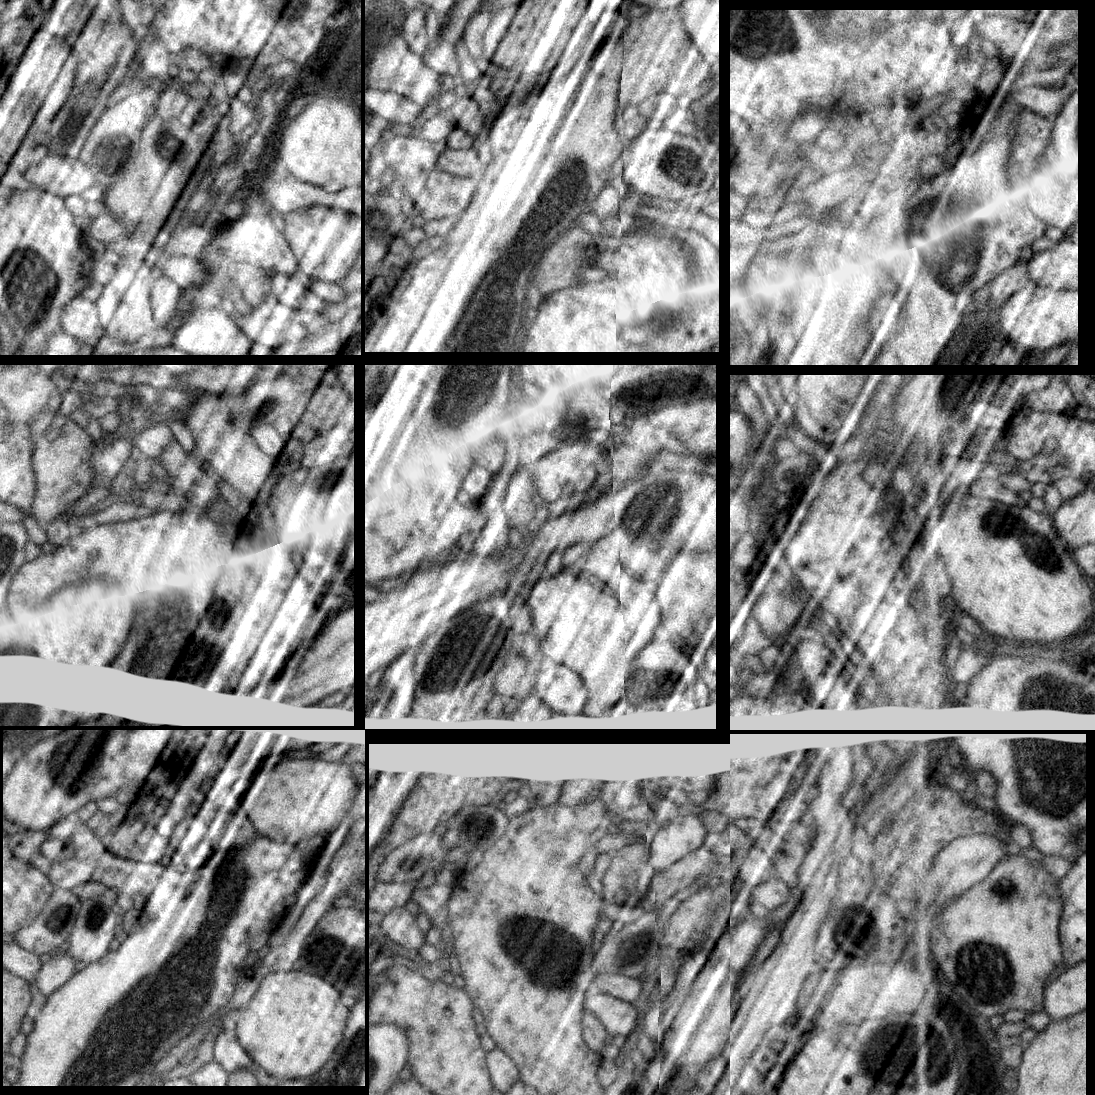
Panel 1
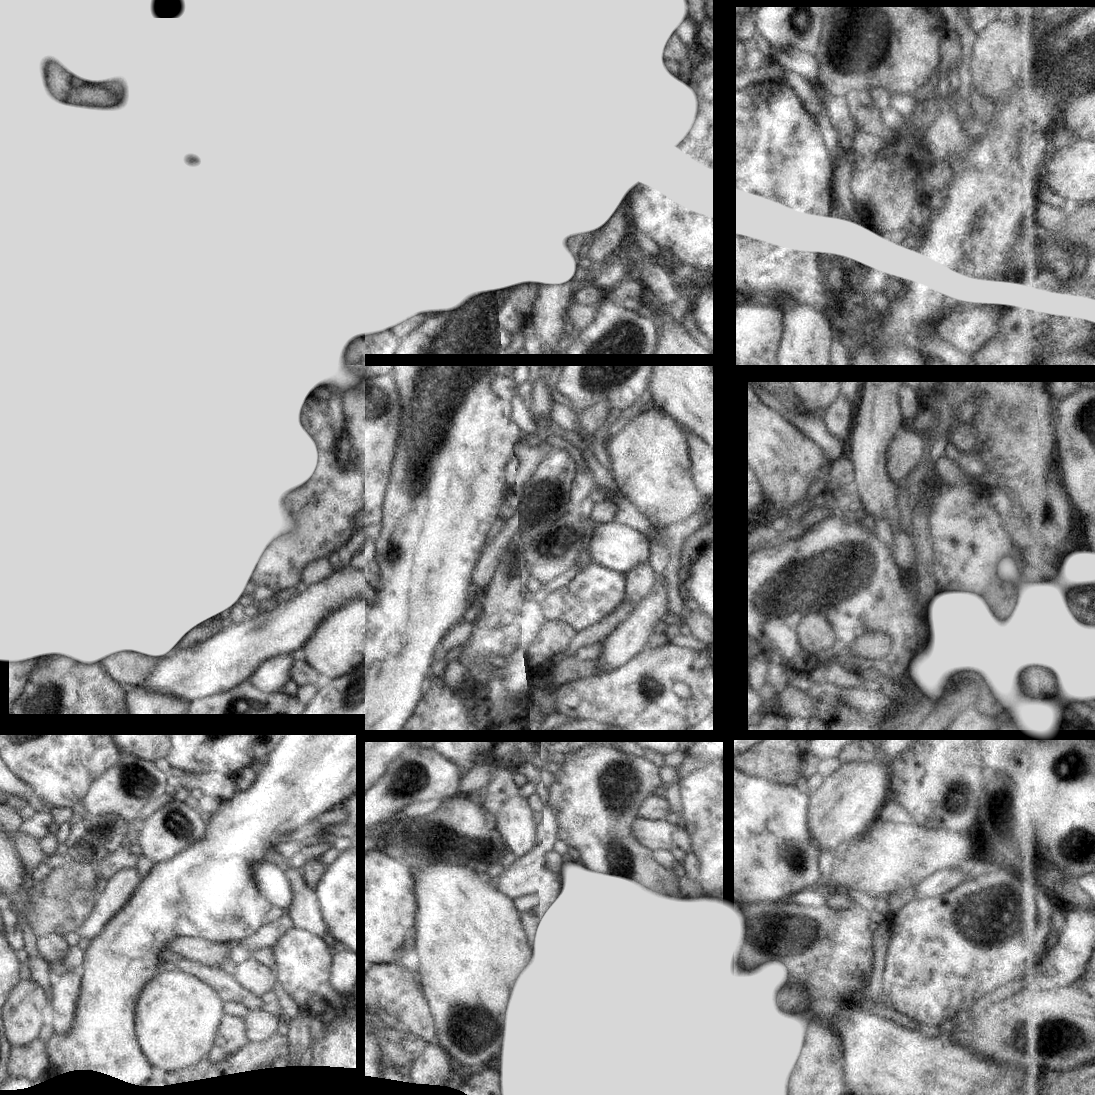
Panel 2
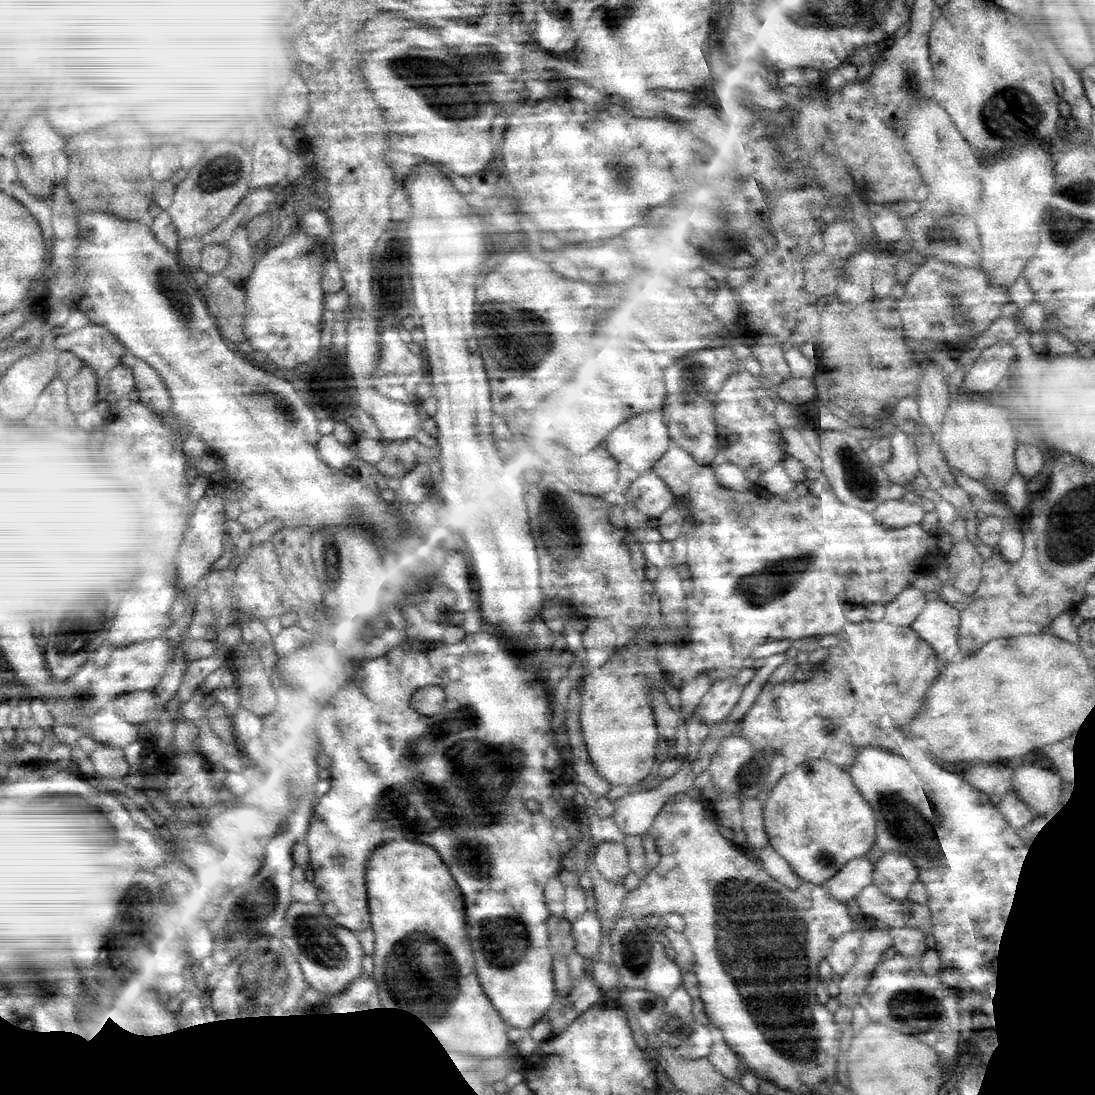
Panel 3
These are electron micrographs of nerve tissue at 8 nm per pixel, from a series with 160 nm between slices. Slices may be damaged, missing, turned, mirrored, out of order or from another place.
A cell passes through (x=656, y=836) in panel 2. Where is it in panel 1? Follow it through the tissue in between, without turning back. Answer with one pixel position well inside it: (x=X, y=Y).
(x=618, y=1018)

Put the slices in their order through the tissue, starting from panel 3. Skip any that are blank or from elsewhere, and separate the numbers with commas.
3, 1, 2

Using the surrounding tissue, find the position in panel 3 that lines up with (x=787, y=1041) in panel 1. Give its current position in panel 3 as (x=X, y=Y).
(x=1024, y=334)

